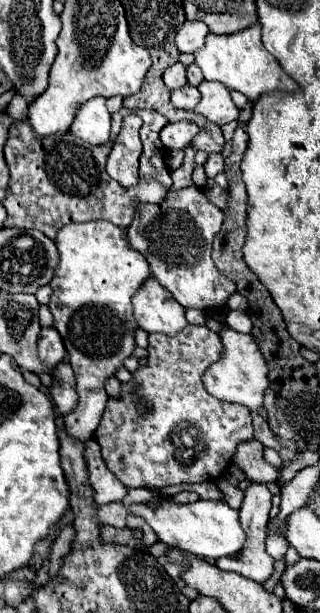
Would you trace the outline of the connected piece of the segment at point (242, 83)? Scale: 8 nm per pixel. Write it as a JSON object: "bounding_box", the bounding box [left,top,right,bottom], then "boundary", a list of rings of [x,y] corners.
{"bounding_box":[194,25,296,101],"boundary":[[[252,25],[240,33],[232,35],[206,35],[206,43],[202,49],[194,53],[196,65],[202,69],[204,79],[208,81],[220,81],[228,89],[236,89],[244,93],[250,101],[256,101],[262,93],[282,89],[282,91],[296,91],[296,81],[284,73],[278,59],[266,51],[260,35],[260,25]]]}

